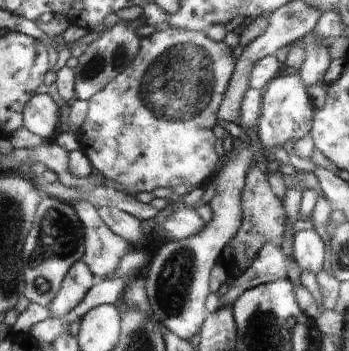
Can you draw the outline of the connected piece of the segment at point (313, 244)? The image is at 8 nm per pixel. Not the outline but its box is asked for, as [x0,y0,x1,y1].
[293,228,327,275]

